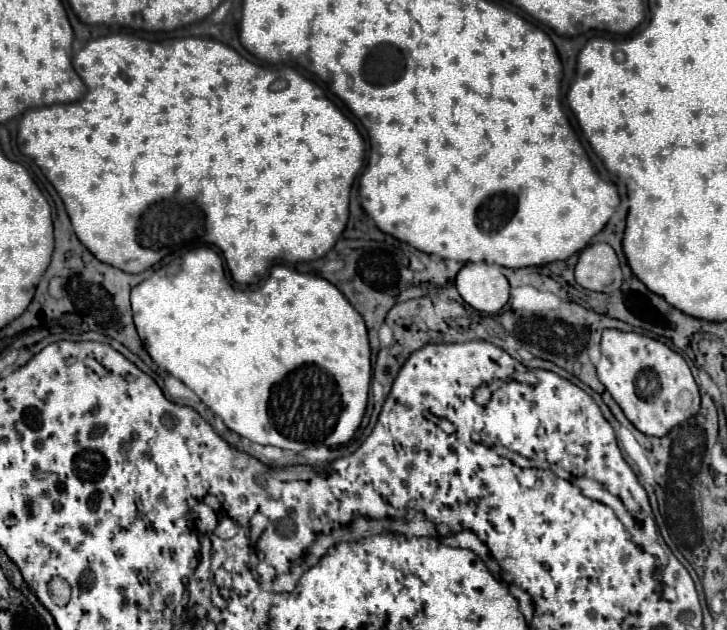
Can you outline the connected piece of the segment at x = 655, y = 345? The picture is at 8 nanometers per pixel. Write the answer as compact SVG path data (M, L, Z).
M606 328L602 332L602 356L596 370L600 382L624 410L626 418L646 436L664 436L700 410L700 392L686 360L650 336Z

